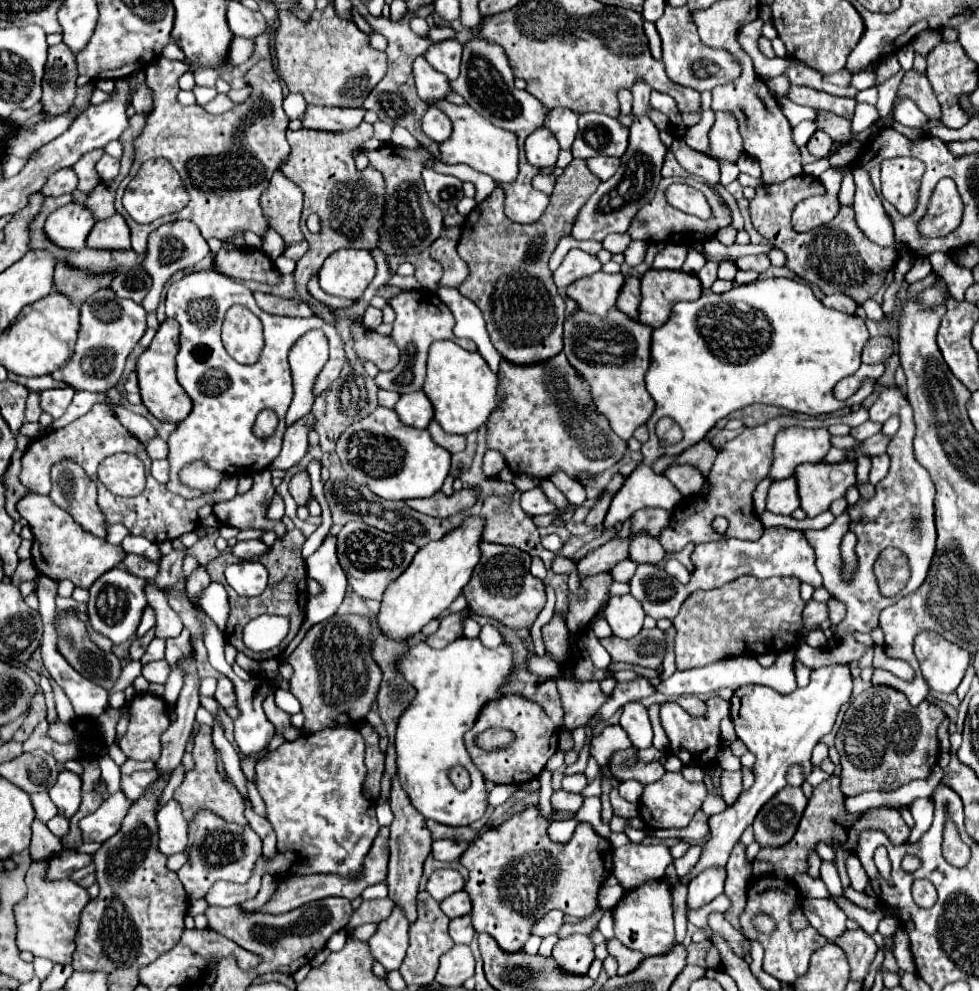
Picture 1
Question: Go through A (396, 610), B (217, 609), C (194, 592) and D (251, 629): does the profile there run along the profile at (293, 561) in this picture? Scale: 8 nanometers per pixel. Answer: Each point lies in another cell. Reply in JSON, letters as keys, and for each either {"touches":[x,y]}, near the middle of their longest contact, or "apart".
{"A":"apart","B":{"touches":[228,601]},"C":{"touches":[208,574]},"D":{"touches":[258,616]}}

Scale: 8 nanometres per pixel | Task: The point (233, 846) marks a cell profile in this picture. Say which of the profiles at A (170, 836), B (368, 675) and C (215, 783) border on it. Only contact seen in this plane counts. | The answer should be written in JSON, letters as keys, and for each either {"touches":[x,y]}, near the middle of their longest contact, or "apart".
{"A":{"touches":[187,836]},"B":"apart","C":{"touches":[218,816]}}

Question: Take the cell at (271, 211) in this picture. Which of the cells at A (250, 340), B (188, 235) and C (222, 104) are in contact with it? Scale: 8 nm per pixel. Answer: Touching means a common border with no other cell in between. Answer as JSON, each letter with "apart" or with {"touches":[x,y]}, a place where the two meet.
{"A":"apart","B":"apart","C":"apart"}

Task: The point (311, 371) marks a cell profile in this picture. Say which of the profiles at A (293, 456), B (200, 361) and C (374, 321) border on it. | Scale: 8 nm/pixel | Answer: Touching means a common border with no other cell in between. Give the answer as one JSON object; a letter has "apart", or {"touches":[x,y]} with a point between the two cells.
{"A":{"touches":[299,418]},"B":{"touches":[290,369]},"C":"apart"}

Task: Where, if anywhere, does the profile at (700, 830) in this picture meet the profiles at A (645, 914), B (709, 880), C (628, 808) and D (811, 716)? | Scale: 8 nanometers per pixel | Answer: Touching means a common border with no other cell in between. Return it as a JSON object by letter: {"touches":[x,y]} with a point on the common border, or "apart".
{"A":"apart","B":"apart","C":"apart","D":{"touches":[708,823]}}

